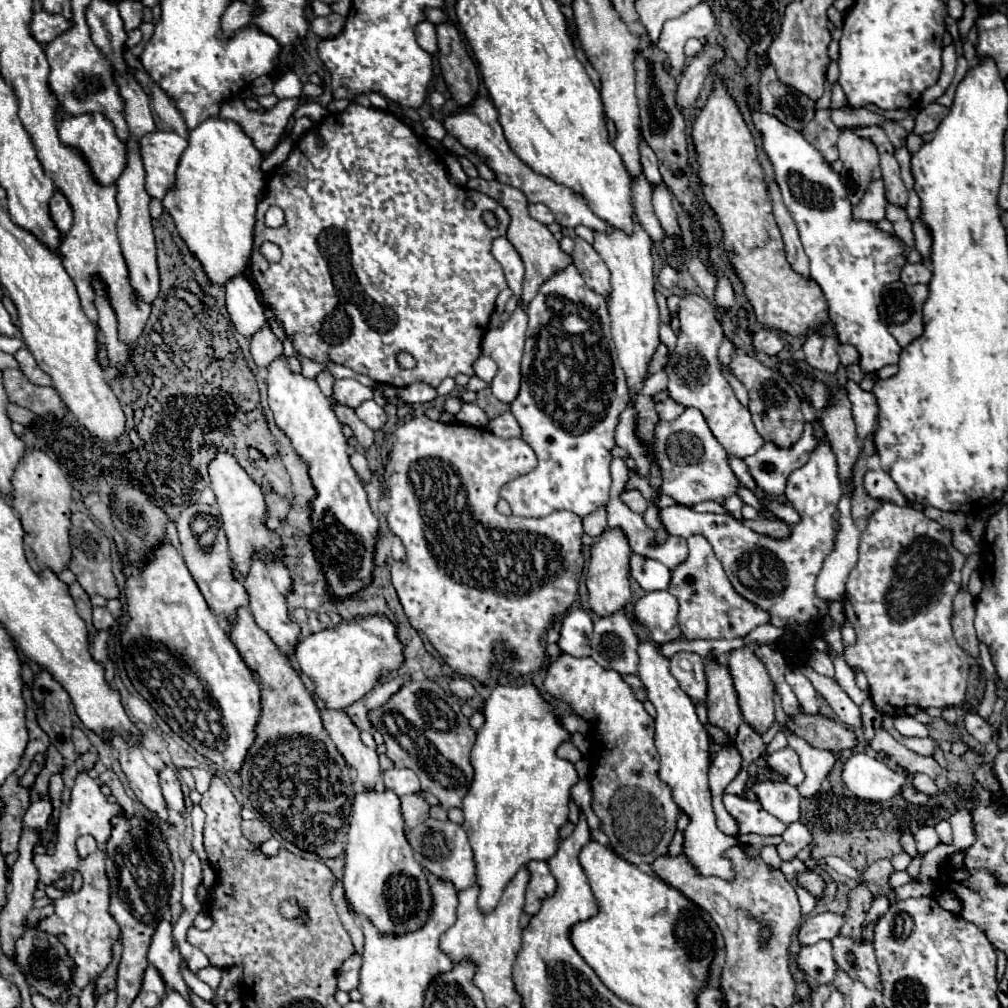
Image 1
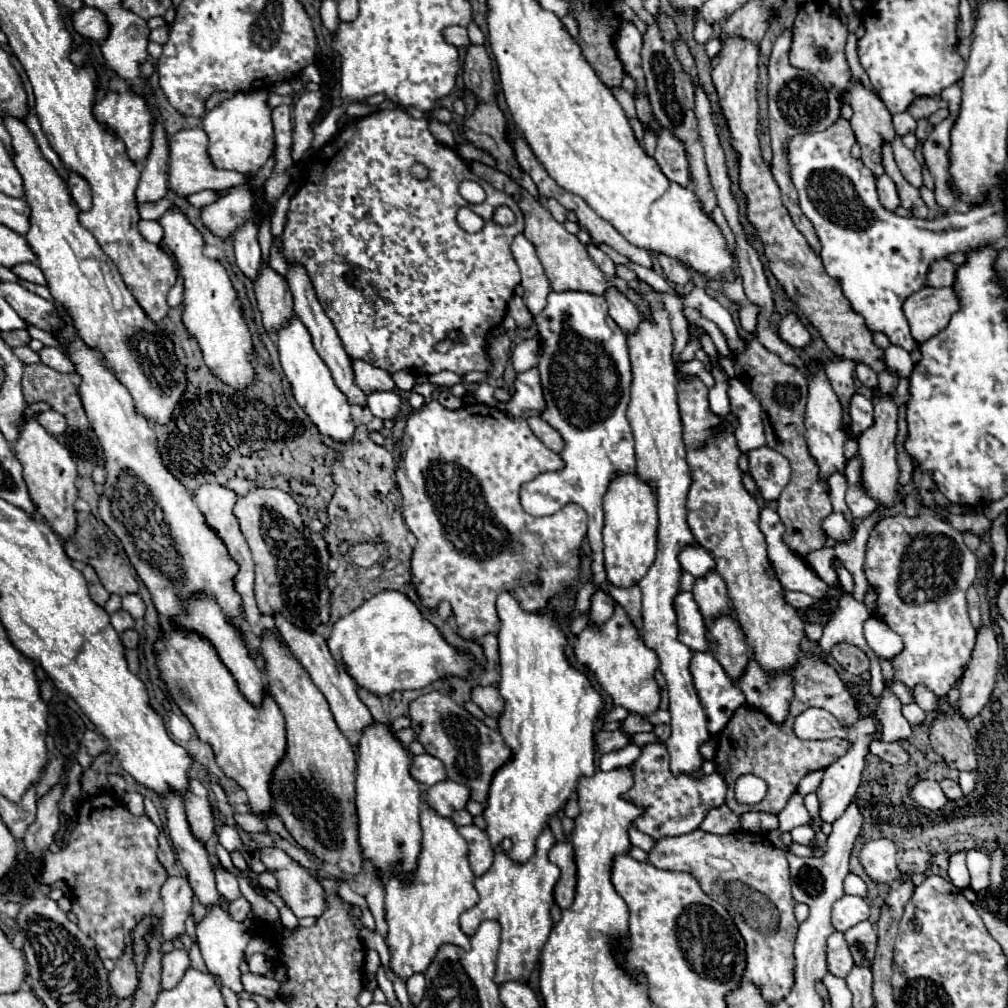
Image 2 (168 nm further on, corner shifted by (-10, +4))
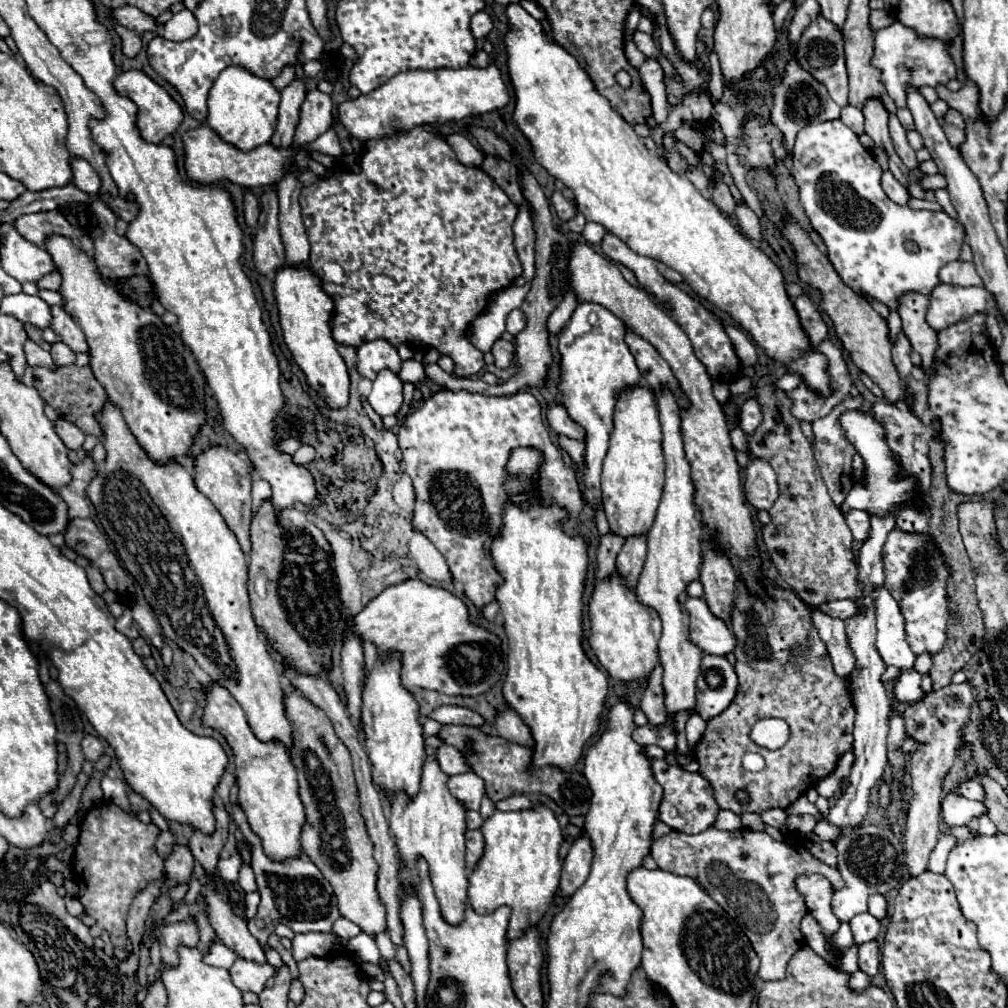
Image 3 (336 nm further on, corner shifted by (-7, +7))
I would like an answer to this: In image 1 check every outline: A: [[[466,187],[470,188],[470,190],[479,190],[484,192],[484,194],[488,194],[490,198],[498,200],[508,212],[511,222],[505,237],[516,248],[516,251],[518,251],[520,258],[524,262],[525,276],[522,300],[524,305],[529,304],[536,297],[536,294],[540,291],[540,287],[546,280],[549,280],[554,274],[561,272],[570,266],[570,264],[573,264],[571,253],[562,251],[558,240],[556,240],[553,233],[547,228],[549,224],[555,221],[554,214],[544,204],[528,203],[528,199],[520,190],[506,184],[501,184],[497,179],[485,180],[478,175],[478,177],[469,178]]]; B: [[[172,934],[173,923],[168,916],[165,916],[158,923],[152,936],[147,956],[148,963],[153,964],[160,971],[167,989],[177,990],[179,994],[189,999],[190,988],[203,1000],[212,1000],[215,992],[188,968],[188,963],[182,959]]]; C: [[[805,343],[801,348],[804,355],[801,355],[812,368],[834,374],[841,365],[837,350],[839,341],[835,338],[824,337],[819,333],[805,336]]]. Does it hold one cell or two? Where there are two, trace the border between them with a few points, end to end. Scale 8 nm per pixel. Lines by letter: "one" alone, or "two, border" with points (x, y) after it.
A: two, border (529, 203), (528, 212), (546, 226)
B: two, border (181, 958), (179, 970), (183, 981), (189, 987)
C: one

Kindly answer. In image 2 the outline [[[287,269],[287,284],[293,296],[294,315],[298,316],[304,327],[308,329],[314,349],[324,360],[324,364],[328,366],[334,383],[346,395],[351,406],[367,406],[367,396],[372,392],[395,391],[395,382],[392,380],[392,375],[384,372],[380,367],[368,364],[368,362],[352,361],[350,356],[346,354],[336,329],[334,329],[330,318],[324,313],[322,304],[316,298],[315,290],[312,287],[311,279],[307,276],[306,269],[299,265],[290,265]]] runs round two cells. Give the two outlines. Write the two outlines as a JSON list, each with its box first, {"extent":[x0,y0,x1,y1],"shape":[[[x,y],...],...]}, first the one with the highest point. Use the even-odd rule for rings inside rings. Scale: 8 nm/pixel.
[{"extent":[287,265,367,406],"shape":[[[290,265],[287,269],[287,284],[293,296],[294,315],[298,316],[300,321],[303,322],[304,327],[308,329],[314,349],[318,352],[320,358],[324,360],[324,364],[328,366],[328,369],[332,373],[334,383],[336,383],[339,390],[346,395],[351,406],[367,406],[366,394],[362,392],[362,389],[357,386],[354,380],[352,371],[353,361],[350,356],[346,354],[338,333],[336,333],[336,329],[334,329],[330,318],[324,313],[322,304],[320,304],[318,298],[316,298],[315,290],[312,287],[311,279],[307,276],[306,269],[299,265]]]},{"extent":[352,360,396,397],"shape":[[[356,360],[352,362],[352,371],[357,386],[362,389],[366,397],[372,392],[396,390],[392,375],[380,367]]]}]

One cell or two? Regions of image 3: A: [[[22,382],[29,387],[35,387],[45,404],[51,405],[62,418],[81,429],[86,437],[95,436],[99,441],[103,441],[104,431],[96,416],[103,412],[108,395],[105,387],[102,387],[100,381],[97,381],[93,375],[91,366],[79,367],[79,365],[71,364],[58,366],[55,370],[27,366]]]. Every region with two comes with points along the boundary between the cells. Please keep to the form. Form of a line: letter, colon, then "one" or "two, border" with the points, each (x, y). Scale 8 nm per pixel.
A: one

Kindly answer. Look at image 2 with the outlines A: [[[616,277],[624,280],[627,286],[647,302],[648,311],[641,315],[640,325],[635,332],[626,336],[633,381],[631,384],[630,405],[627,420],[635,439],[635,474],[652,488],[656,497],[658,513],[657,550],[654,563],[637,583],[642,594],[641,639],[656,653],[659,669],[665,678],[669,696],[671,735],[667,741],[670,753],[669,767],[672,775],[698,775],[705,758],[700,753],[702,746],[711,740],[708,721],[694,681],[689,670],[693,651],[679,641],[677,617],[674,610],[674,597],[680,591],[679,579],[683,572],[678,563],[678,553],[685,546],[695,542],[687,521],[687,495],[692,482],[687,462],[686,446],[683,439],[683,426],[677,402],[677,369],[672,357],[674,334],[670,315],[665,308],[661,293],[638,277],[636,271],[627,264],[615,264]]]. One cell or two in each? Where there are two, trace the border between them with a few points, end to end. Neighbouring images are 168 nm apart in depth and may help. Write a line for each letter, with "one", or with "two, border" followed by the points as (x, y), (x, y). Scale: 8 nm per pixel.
A: one

